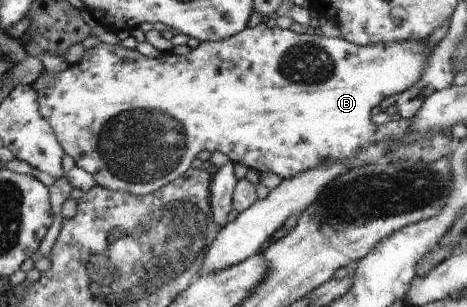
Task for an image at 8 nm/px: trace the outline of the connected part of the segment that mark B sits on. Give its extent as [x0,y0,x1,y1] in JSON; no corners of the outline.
[32,20,432,196]

